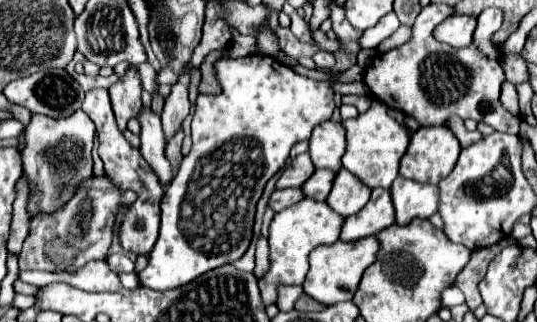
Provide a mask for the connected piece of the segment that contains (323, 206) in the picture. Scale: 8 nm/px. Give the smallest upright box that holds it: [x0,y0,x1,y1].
[259,199,343,305]

